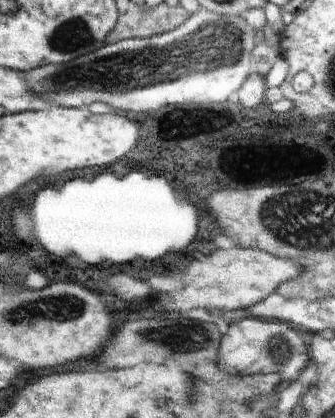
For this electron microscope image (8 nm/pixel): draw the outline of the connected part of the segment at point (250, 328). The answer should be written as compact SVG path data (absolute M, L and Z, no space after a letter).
M246 317L223 329L222 341L219 346L219 366L229 374L281 374L283 388L293 380L297 380L307 369L309 354L303 338L291 330L288 324L263 318Z

